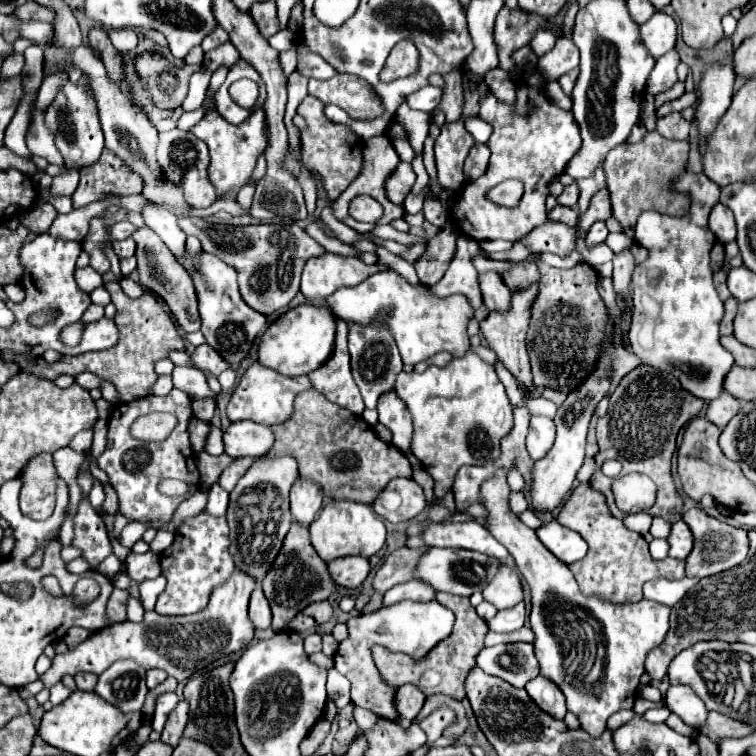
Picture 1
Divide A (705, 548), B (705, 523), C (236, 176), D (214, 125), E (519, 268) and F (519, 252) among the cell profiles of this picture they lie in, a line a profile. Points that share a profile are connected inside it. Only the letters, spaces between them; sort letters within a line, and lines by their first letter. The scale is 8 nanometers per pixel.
A B
C D
E
F

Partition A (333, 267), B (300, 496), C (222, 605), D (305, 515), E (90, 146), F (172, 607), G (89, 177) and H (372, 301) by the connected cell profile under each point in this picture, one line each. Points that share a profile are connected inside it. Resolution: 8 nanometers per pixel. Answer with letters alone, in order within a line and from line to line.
A
B D
C
E
F
G
H

